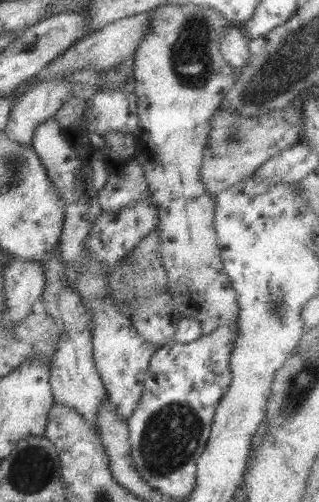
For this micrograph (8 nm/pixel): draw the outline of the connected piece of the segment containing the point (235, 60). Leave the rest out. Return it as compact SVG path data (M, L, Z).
M230 26L222 29L220 33L219 51L223 55L224 61L232 69L242 69L249 64L251 52L248 49L249 39L241 27Z

